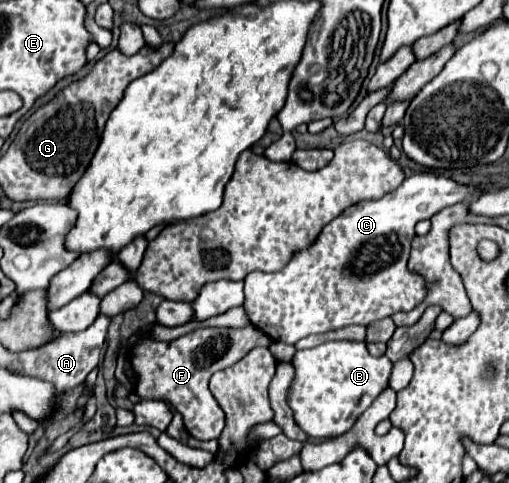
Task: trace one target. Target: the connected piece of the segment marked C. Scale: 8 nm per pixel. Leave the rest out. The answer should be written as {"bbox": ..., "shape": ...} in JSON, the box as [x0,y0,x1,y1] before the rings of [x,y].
{"bbox":[243,173,475,345],"shape":[[[417,173],[381,199],[347,207],[321,229],[313,245],[295,251],[281,271],[253,271],[245,277],[243,307],[249,321],[273,341],[295,345],[313,333],[347,325],[367,327],[373,321],[417,307],[425,299],[425,279],[407,269],[415,225],[443,207],[471,199],[473,191],[475,187],[459,185],[443,175]]]}

